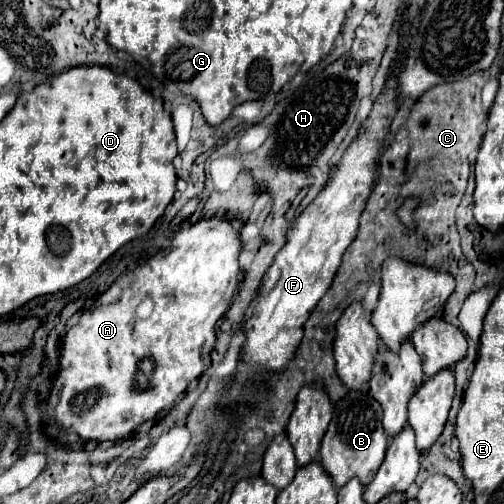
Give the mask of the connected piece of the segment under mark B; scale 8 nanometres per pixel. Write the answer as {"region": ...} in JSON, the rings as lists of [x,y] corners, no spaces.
{"region":[[[348,392],[348,396],[342,398],[334,406],[334,416],[332,416],[332,422],[328,426],[328,432],[326,432],[326,436],[322,440],[322,448],[320,448],[320,464],[328,472],[328,476],[332,476],[332,482],[336,488],[342,488],[352,478],[358,478],[364,486],[368,486],[370,480],[376,476],[382,460],[384,460],[386,446],[388,446],[388,436],[382,430],[382,408],[380,408],[380,404],[370,394]]]}

